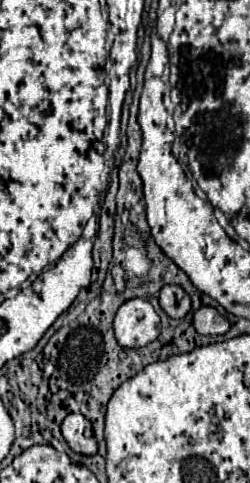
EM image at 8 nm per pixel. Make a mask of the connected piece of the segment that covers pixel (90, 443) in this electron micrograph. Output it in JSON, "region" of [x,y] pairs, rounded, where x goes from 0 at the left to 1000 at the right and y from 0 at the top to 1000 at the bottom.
{"region":[[[280,855],[248,872],[248,901],[288,934],[328,942],[376,942],[392,934],[376,901],[344,901],[344,884],[368,884],[360,872],[320,855]]]}

